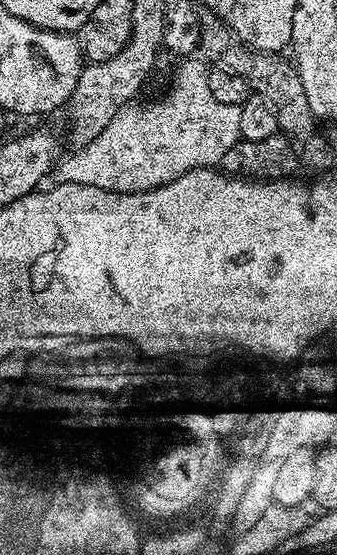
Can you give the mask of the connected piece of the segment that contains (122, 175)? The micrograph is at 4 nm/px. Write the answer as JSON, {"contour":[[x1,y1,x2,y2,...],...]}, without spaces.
{"contour":[[183,58,178,61,179,69,175,72,175,81,171,84,171,89,164,94,160,100,151,100,148,104,143,104,138,108,135,102,127,104,126,107,120,109,111,122,102,130,101,134,97,135,90,142,89,151,91,151,91,160,87,160,86,151,75,150,72,156,64,155,58,161,57,172,60,176,57,177,58,183,61,184,80,184,81,186,97,186,106,192,152,192,154,188,160,188,162,184,173,182,177,178,181,178,181,174,185,174,189,170,197,170,198,168,215,168,225,158,225,153,236,142,241,139,241,110,238,104,226,104,225,102,217,102,217,98,213,98,213,94,209,94,209,78,207,77,209,68,202,59,199,58]]}

